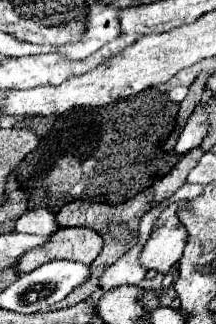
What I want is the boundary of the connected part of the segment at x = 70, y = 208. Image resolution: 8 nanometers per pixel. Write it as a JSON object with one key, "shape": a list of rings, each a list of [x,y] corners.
{"shape":[[[183,153],[183,157],[179,157],[179,161],[169,169],[167,175],[163,175],[161,179],[157,179],[153,185],[145,187],[143,191],[139,191],[135,197],[127,199],[125,203],[119,203],[119,205],[107,205],[107,203],[93,203],[93,201],[71,201],[71,203],[65,203],[59,211],[57,211],[57,223],[59,227],[89,227],[93,231],[97,231],[101,237],[103,237],[103,251],[99,253],[99,257],[91,263],[91,273],[89,273],[89,279],[73,289],[73,293],[69,293],[65,299],[61,299],[59,303],[63,307],[71,307],[71,305],[77,305],[79,301],[85,301],[97,287],[97,279],[101,275],[101,271],[115,263],[115,259],[119,259],[119,255],[123,255],[123,251],[127,251],[129,247],[135,245],[135,239],[137,239],[137,227],[139,227],[139,217],[149,211],[153,207],[153,203],[161,203],[165,201],[169,195],[173,195],[173,191],[177,191],[183,183],[185,183],[185,177],[187,173],[197,165],[199,159],[195,159],[195,153]]]}

